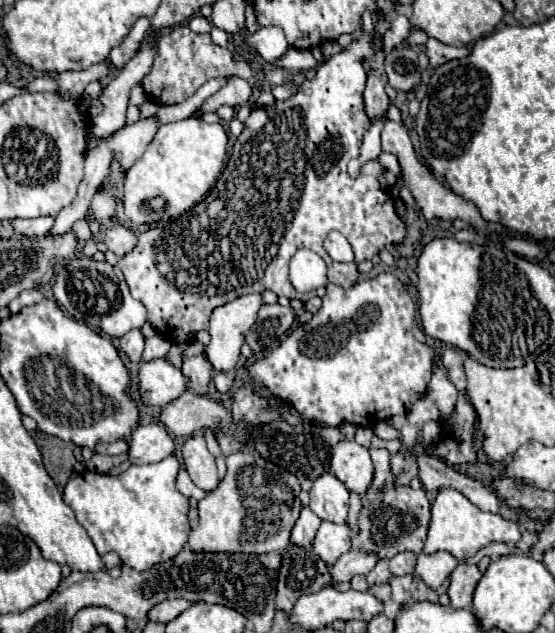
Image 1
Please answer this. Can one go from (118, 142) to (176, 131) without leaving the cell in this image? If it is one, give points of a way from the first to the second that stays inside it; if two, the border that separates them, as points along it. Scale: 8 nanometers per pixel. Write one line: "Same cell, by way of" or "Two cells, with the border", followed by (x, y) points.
Two cells, with the border (125, 171), (131, 168), (138, 158), (142, 157), (146, 148), (154, 139), (161, 123)

